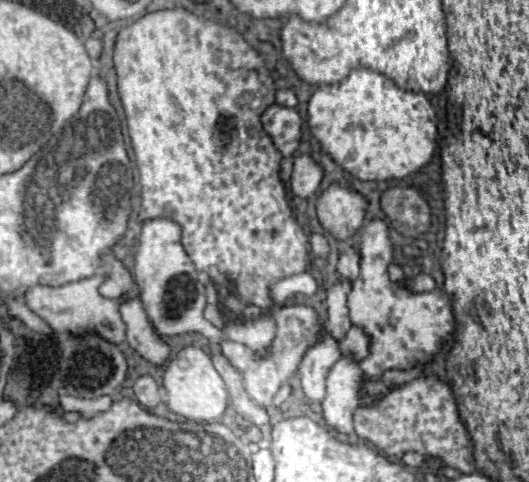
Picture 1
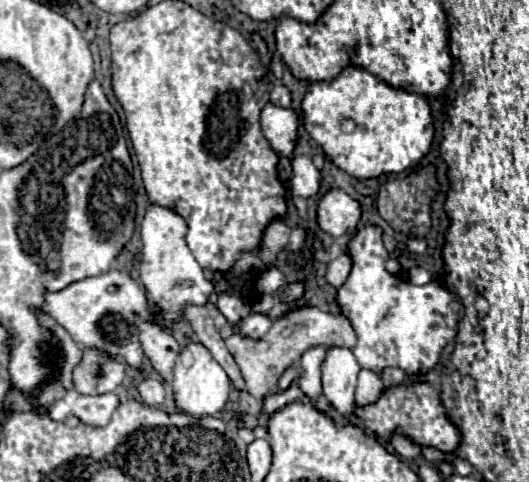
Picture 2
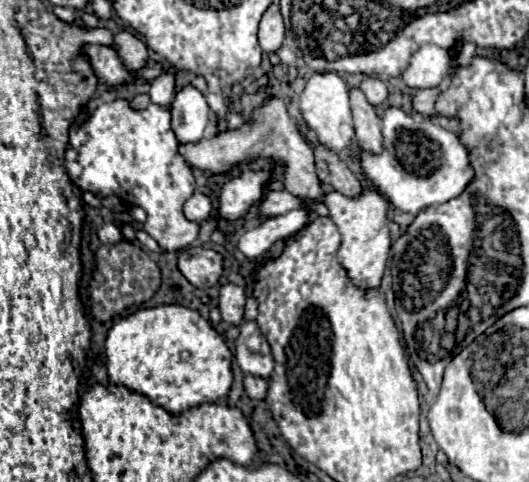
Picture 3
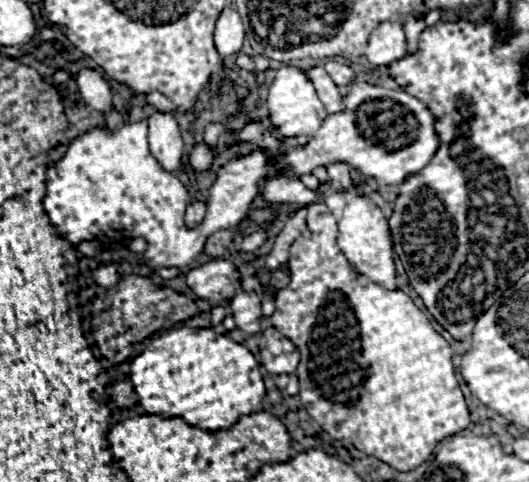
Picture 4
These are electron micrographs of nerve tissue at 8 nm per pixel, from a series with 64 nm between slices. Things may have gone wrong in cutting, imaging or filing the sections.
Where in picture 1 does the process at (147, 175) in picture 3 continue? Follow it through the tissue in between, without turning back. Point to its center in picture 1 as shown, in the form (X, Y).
(407, 331)

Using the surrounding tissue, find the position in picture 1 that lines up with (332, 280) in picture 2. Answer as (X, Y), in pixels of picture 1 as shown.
(333, 287)

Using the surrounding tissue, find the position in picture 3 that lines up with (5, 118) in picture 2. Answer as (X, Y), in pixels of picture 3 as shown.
(520, 356)

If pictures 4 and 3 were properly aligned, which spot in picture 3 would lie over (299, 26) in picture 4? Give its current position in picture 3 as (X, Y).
(340, 37)

